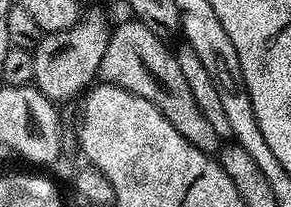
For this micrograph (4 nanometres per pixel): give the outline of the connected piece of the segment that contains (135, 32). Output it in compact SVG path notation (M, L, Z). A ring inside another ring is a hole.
M136 19L122 21L117 26L113 26L108 43L108 51L104 51L104 59L100 59L98 77L105 84L119 85L122 89L129 89L130 92L148 99L162 112L164 119L192 143L200 151L214 155L220 148L220 138L216 131L212 131L212 126L208 124L208 119L204 119L204 114L196 104L196 98L192 95L192 90L188 87L188 82L184 80L184 75L180 72L180 63L176 63L174 58L175 50L169 49L167 42L161 37L157 37L144 23Z

